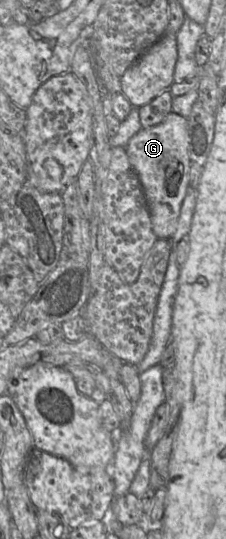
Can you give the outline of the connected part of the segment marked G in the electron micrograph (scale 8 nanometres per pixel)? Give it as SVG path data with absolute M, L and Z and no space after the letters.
M170 112L161 123L141 128L125 149L143 190L153 232L158 239L170 240L177 229L180 209L189 185L191 160L187 118Z

